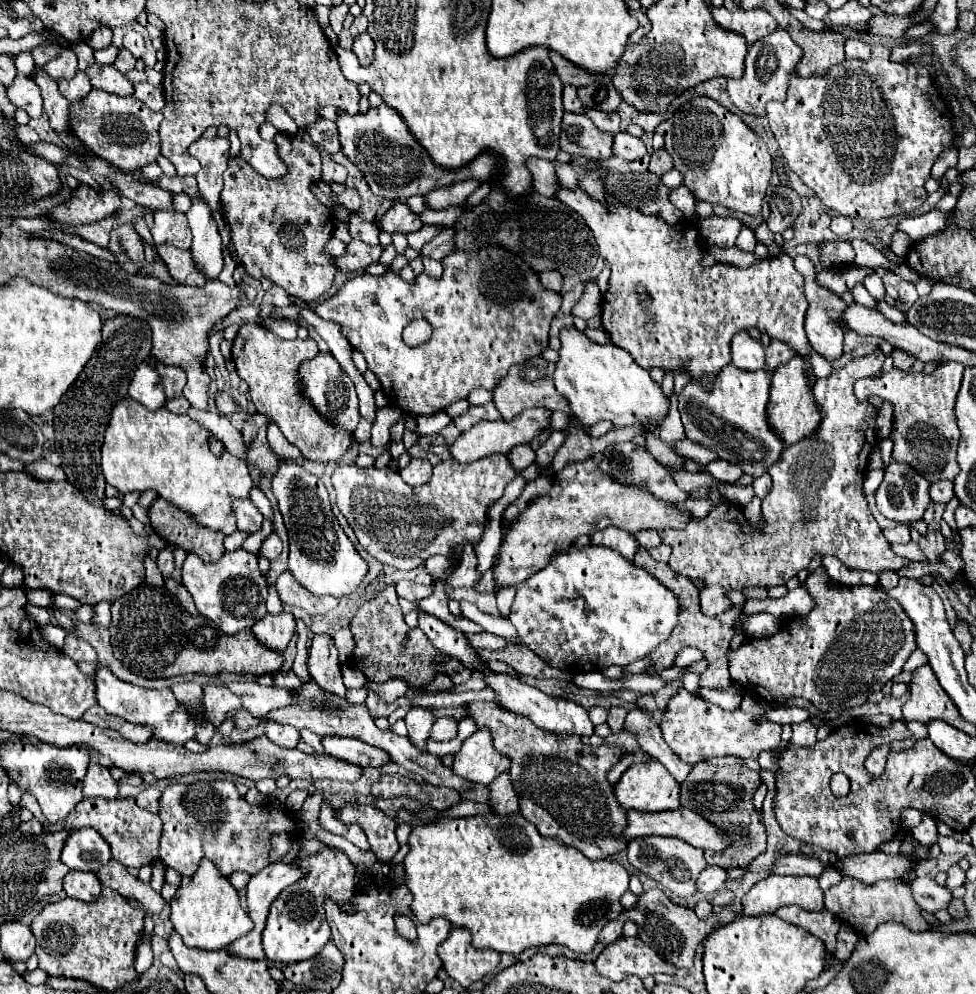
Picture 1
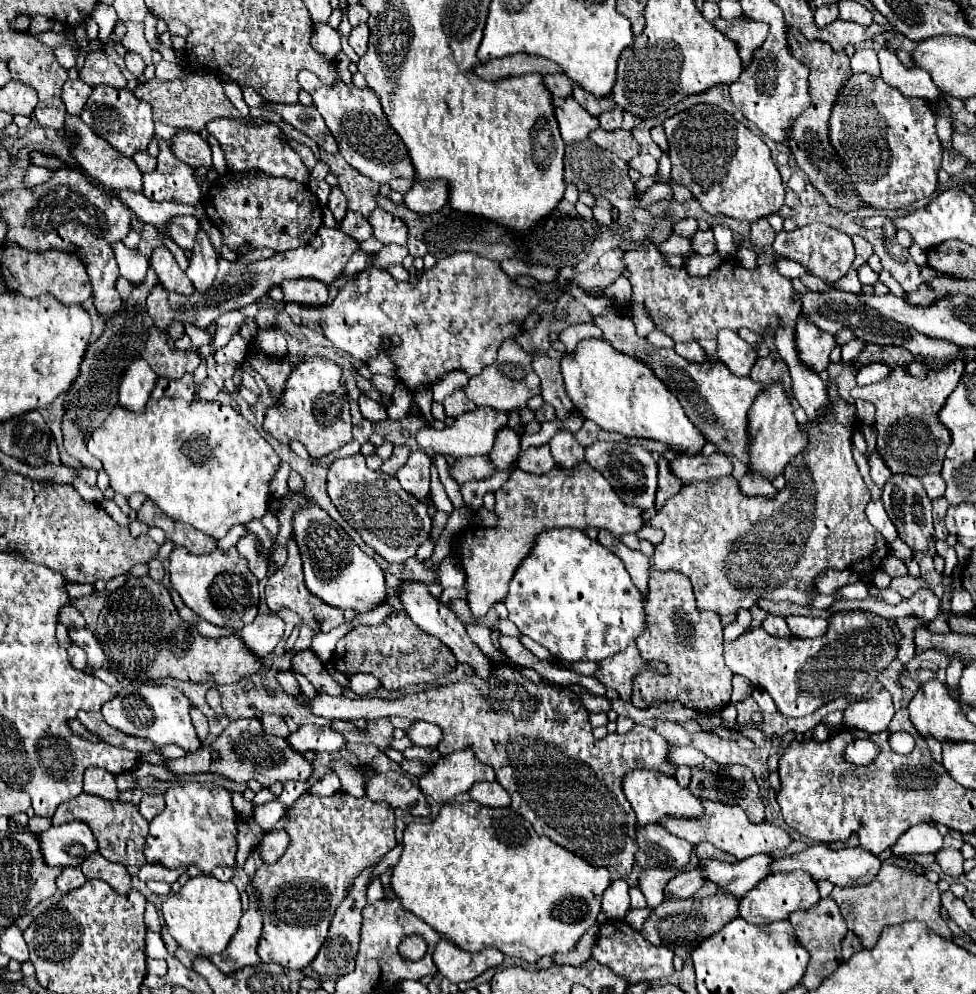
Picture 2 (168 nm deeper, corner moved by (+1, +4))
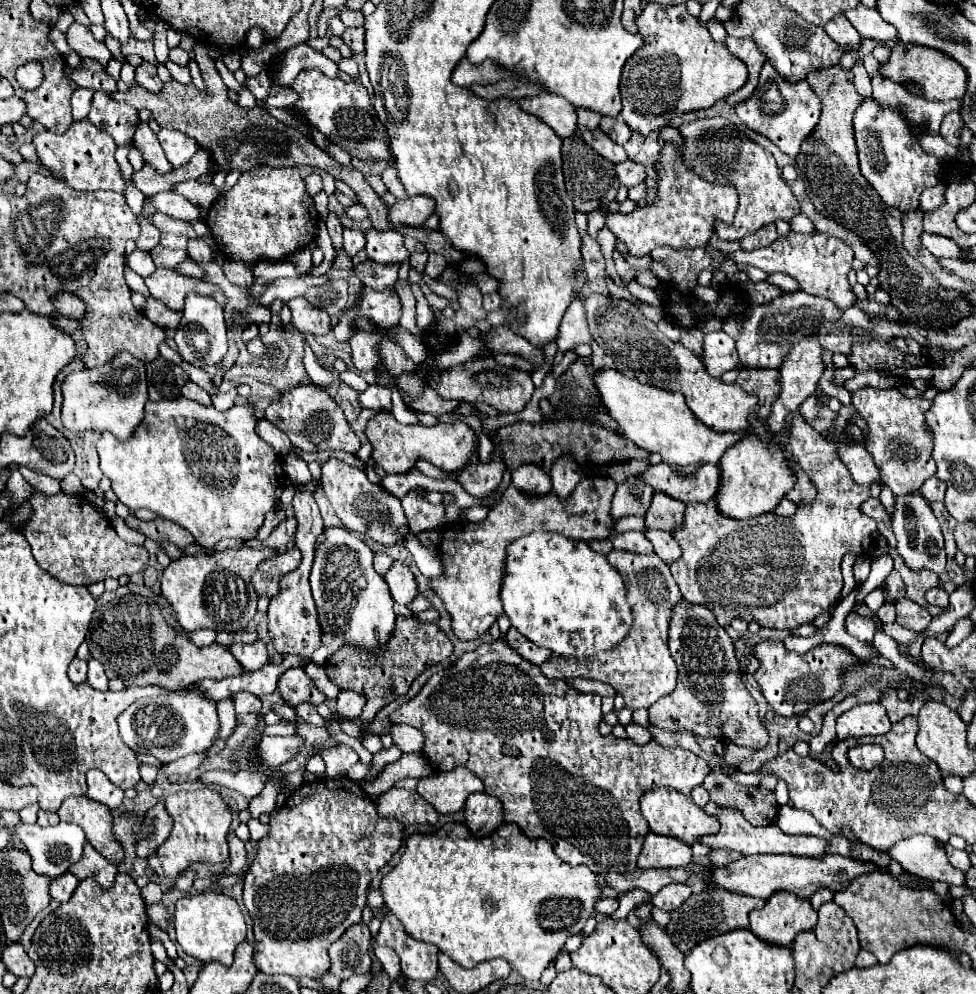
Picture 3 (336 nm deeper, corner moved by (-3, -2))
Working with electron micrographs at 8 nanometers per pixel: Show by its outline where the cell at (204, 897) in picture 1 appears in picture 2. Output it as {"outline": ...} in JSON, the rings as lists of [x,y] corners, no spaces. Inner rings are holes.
{"outline":[[[200,874],[190,878],[178,894],[172,894],[164,900],[162,914],[166,928],[178,946],[196,956],[212,956],[222,952],[228,946],[232,934],[238,930],[238,920],[242,916],[240,894],[232,882],[220,882],[214,876]]]}

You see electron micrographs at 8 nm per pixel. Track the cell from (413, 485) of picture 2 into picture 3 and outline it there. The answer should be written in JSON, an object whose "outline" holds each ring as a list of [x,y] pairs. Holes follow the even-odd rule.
{"outline":[[[412,490],[402,498],[402,510],[406,514],[408,526],[412,528],[412,534],[420,534],[444,526],[446,508],[426,502],[420,496],[420,490]]]}

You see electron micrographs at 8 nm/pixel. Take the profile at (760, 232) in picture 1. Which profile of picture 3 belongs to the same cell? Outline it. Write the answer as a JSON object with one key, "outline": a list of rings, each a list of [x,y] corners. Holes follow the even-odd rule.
{"outline":[[[768,224],[766,228],[760,228],[760,232],[754,232],[754,234],[746,236],[746,238],[742,238],[740,248],[746,250],[746,252],[756,250],[756,248],[764,248],[764,246],[772,244],[776,238],[778,238],[778,234],[776,234],[774,224]]]}

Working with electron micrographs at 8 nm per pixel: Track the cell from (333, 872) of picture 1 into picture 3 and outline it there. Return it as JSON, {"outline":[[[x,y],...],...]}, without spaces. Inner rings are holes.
{"outline":[[[316,780],[310,784],[302,784],[300,788],[292,790],[290,796],[286,798],[282,808],[276,808],[274,812],[270,812],[270,830],[264,838],[258,840],[258,850],[256,856],[246,872],[244,878],[244,906],[250,912],[250,918],[254,922],[254,936],[256,936],[256,944],[254,944],[254,964],[260,972],[264,974],[288,974],[292,978],[302,978],[302,976],[310,976],[310,978],[322,978],[324,974],[328,974],[330,970],[330,956],[328,956],[328,948],[332,942],[336,942],[352,924],[358,924],[362,920],[362,910],[366,906],[366,894],[368,894],[368,886],[374,878],[374,874],[378,874],[378,870],[382,866],[386,866],[390,862],[390,858],[398,852],[400,844],[402,844],[402,832],[404,826],[402,822],[398,822],[396,818],[382,818],[376,812],[376,802],[372,802],[368,798],[368,794],[360,788],[358,782],[354,780]]]}

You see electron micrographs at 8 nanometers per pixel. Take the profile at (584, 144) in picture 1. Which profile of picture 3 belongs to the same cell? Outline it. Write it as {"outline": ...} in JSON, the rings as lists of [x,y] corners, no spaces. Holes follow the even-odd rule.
{"outline":[[[538,94],[518,100],[518,104],[528,112],[544,120],[558,136],[566,138],[576,132],[576,108],[556,94]]]}

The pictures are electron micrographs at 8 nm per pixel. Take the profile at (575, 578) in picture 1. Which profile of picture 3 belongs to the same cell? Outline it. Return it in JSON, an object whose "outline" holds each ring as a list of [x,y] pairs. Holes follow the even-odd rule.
{"outline":[[[552,532],[526,534],[506,548],[500,600],[504,604],[504,614],[522,636],[564,658],[588,658],[596,652],[610,650],[628,634],[632,624],[624,582],[620,574],[608,564],[606,556],[594,552],[588,542],[572,540]]]}

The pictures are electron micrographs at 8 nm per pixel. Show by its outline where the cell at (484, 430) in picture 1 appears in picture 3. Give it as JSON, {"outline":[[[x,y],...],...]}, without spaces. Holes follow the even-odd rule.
{"outline":[[[378,410],[376,416],[368,420],[366,436],[372,444],[372,460],[382,466],[386,474],[406,474],[416,466],[418,460],[426,460],[440,470],[456,470],[466,464],[474,446],[474,432],[464,422],[436,426],[404,426],[396,422],[392,412],[388,410]]]}

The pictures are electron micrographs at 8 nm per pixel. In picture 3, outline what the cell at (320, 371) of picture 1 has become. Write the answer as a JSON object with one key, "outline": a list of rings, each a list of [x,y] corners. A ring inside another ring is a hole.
{"outline":[[[294,386],[286,390],[278,400],[272,400],[272,404],[266,408],[266,420],[272,422],[282,432],[286,432],[292,444],[302,452],[320,450],[356,452],[360,448],[360,440],[346,422],[342,408],[332,400],[328,392],[316,386]]]}

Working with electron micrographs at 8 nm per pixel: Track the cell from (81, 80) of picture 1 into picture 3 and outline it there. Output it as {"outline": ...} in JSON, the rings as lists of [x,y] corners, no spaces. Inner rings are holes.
{"outline":[[[76,88],[72,94],[72,116],[74,120],[84,120],[90,112],[90,104],[92,104],[92,90],[88,88]]]}

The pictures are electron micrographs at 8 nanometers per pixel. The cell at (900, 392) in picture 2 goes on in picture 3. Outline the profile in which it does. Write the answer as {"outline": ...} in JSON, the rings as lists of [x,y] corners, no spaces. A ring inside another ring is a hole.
{"outline":[[[864,386],[854,392],[852,404],[858,410],[858,416],[868,424],[866,448],[880,468],[884,484],[896,496],[918,492],[924,480],[936,474],[936,464],[932,460],[932,436],[924,430],[924,412],[932,402],[926,398],[906,398],[896,388]]]}

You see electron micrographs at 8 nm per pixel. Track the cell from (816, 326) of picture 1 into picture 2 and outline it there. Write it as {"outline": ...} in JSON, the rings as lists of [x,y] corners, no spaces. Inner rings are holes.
{"outline":[[[800,318],[796,324],[796,346],[800,360],[812,366],[816,372],[822,372],[830,364],[830,352],[836,348],[836,338],[812,326],[808,318]]]}

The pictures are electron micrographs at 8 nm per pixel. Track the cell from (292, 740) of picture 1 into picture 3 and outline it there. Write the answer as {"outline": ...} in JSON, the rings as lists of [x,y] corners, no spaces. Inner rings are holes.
{"outline":[[[278,722],[274,726],[266,726],[264,734],[268,736],[292,736],[296,732],[296,726],[292,722]]]}

